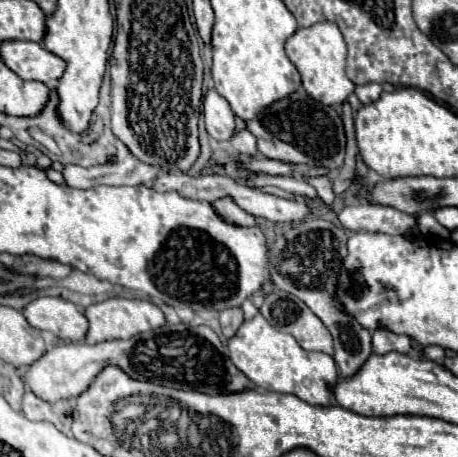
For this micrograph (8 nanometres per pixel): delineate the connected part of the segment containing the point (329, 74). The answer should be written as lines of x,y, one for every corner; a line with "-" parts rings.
315,23
313,27
299,27
285,43
287,57
301,73
303,89
309,97
325,103
325,105
343,105
347,97
353,93
355,85
345,75
345,59
347,47
343,35
335,23

